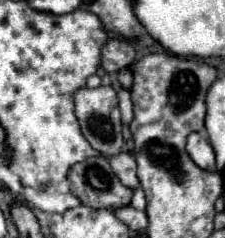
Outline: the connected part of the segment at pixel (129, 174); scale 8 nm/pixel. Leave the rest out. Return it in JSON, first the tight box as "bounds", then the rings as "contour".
{"bounds":[109,151,139,187],"contour":[[[123,151],[115,157],[109,157],[109,163],[111,163],[111,169],[113,173],[121,179],[123,185],[127,187],[139,187],[139,179],[137,179],[137,165],[135,165],[135,159],[131,153]]]}

